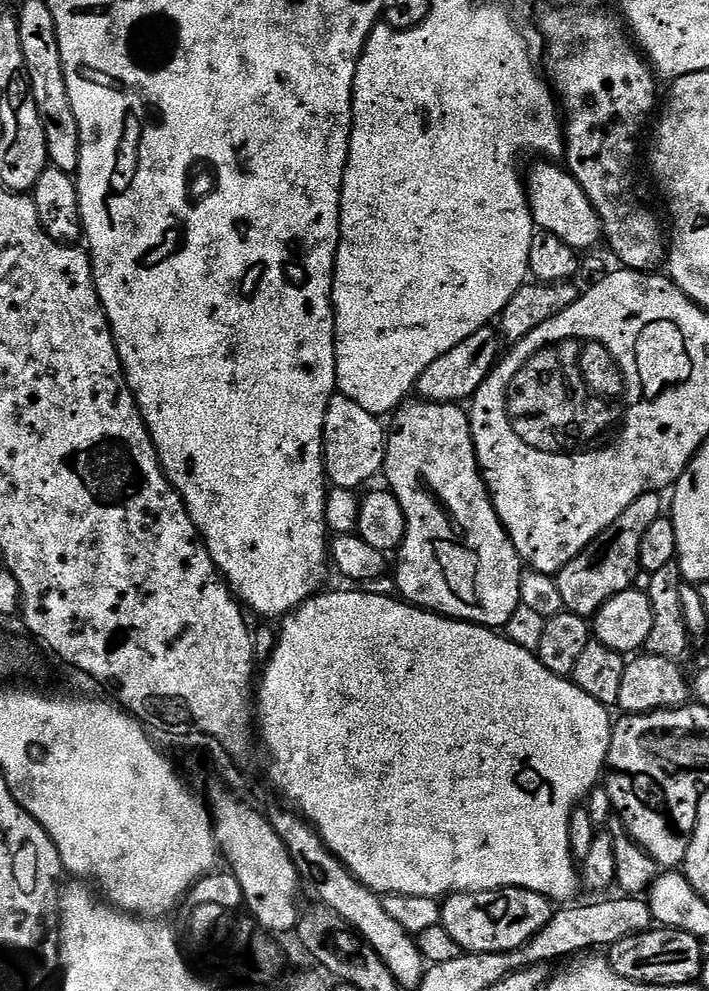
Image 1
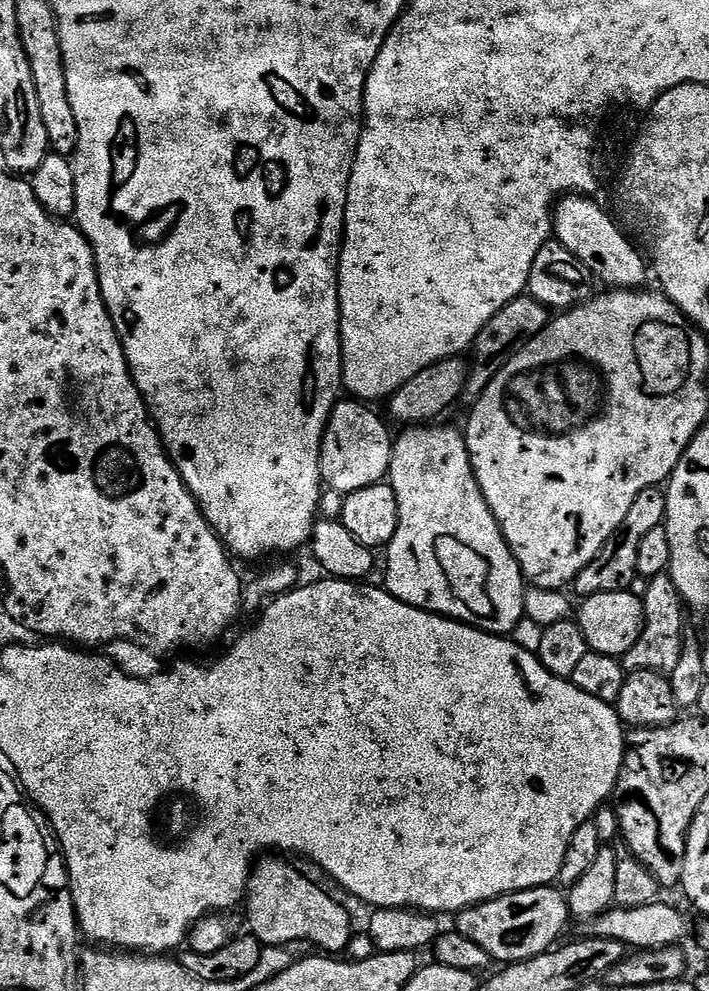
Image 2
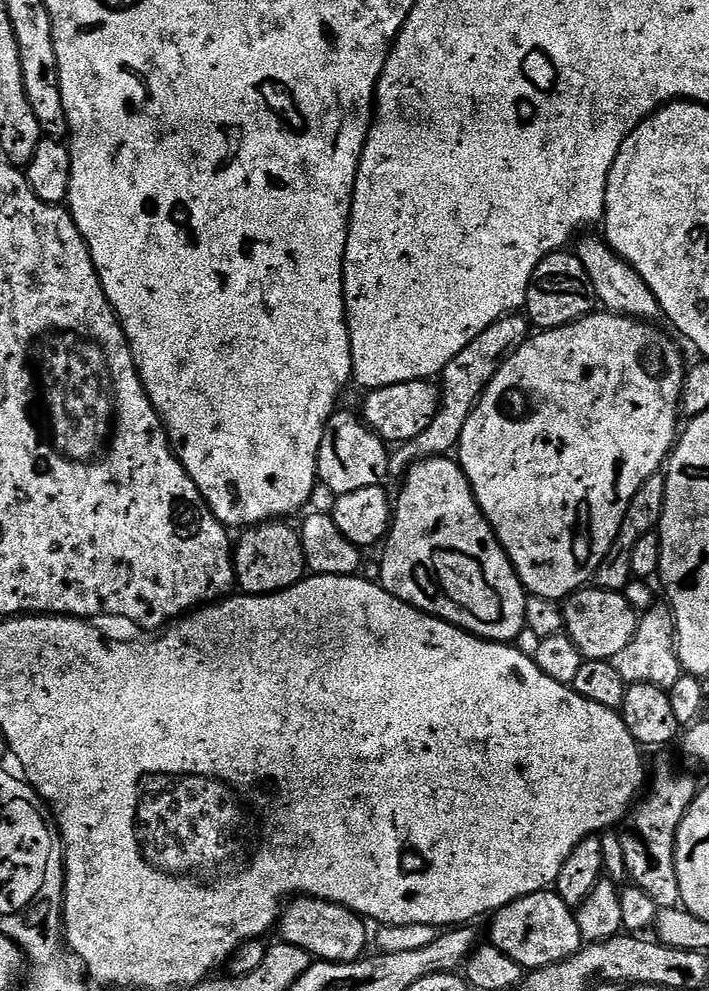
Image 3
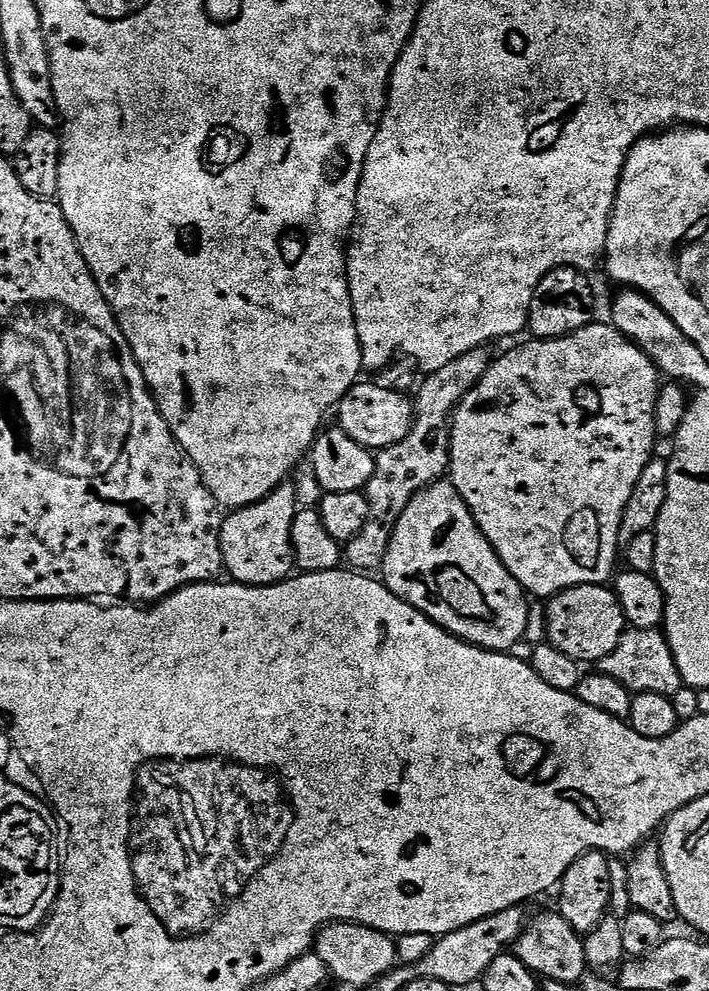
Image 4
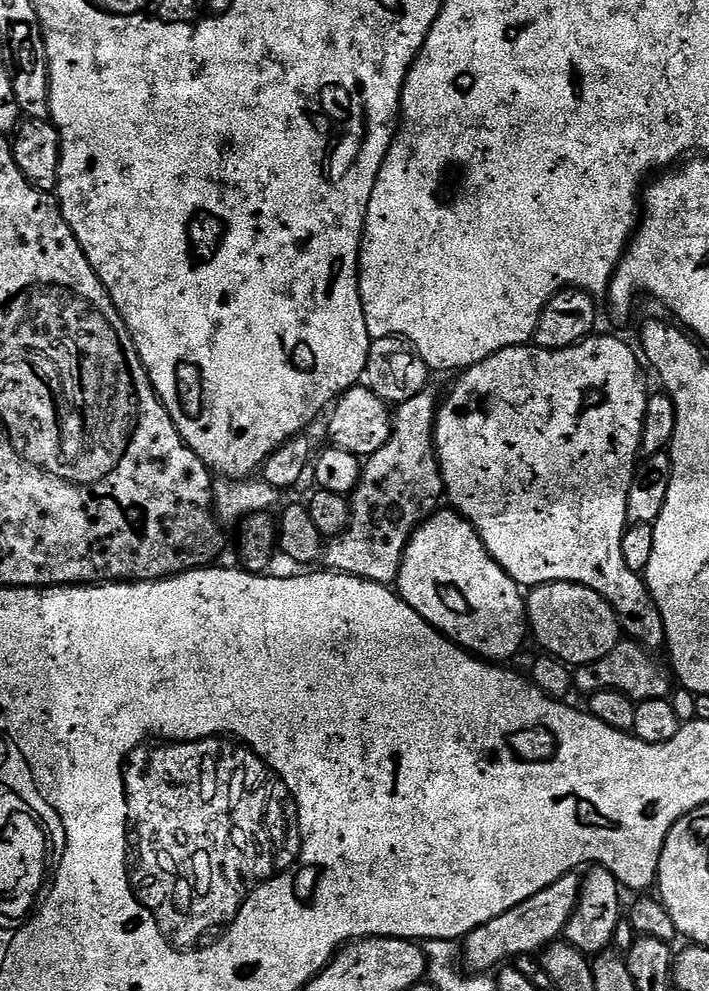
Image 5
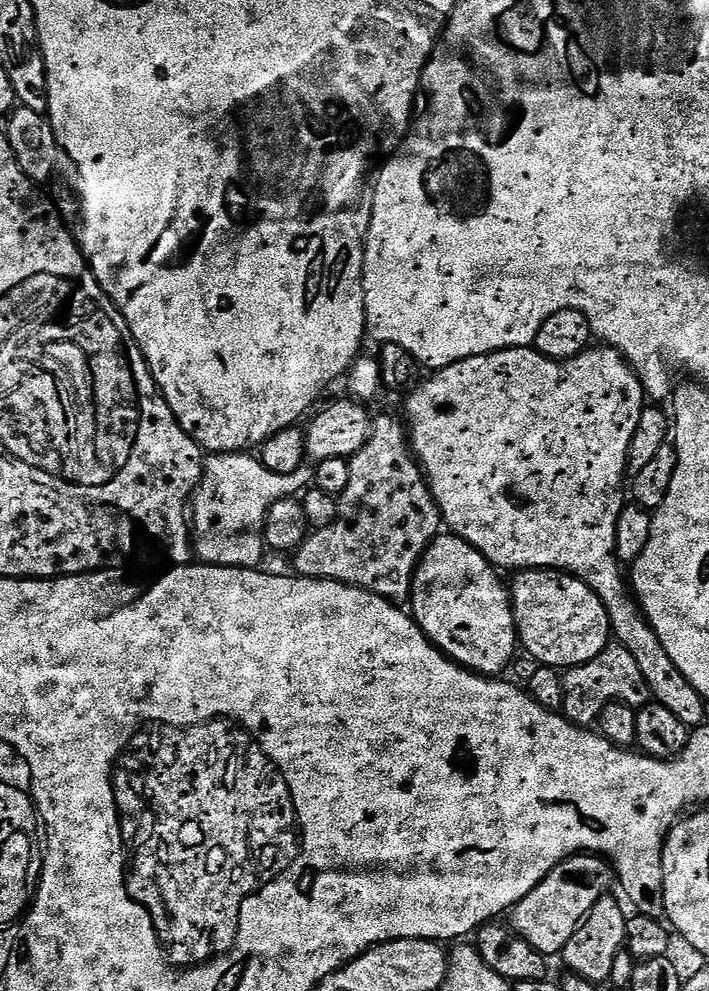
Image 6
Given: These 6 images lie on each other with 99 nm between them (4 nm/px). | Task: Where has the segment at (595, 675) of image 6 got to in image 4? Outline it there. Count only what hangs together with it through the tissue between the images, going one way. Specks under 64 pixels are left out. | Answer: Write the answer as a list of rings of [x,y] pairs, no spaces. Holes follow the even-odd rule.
[[[629,627],[622,638],[618,638],[618,646],[614,646],[614,650],[610,650],[610,654],[606,654],[606,658],[598,662],[598,671],[604,676],[614,678],[614,682],[633,694],[649,692],[676,698],[679,697],[680,688],[682,689],[678,662],[674,662],[668,637],[660,628]]]

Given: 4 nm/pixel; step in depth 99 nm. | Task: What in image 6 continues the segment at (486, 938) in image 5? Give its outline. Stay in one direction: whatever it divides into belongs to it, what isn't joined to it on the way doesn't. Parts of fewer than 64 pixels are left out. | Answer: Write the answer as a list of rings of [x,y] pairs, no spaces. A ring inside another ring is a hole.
[[[581,854],[566,858],[511,909],[510,927],[545,958],[559,957],[574,930],[578,930],[586,914],[590,914],[590,906],[594,906],[598,898],[609,895],[611,884],[614,884],[614,873],[603,856]]]

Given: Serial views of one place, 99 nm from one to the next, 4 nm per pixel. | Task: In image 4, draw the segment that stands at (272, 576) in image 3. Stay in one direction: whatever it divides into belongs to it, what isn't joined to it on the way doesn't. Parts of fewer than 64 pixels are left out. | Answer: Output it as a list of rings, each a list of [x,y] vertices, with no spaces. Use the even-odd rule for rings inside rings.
[[[284,481],[266,498],[250,507],[235,509],[221,521],[220,549],[225,571],[235,583],[264,588],[280,584],[295,571],[292,528],[300,502],[293,482]]]

